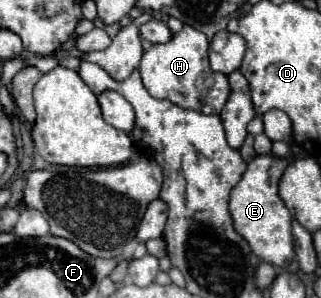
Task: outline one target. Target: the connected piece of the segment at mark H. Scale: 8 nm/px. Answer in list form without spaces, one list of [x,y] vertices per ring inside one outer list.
[[[183,25],[181,31],[173,33],[171,41],[157,43],[149,51],[143,53],[139,71],[145,83],[145,89],[157,97],[167,99],[183,109],[193,109],[205,115],[217,115],[225,107],[229,99],[229,79],[225,73],[213,73],[207,59],[209,41],[205,33],[193,29],[191,25]]]

